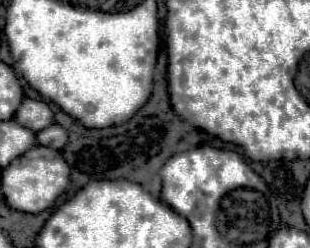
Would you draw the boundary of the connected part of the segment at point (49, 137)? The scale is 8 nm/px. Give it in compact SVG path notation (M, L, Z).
M51 124L49 128L37 132L37 142L41 146L49 146L49 148L61 150L67 144L67 132L59 124Z

